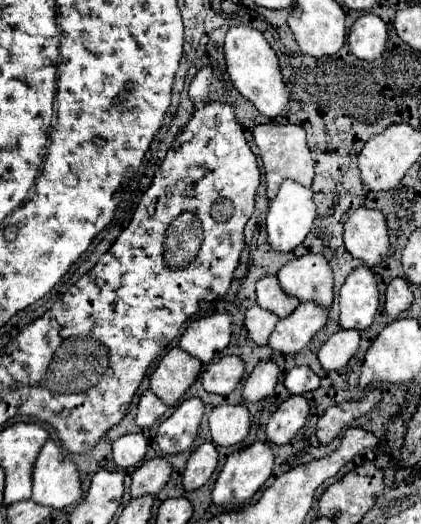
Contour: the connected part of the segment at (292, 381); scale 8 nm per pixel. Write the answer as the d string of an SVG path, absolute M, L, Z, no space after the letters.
M297 366L287 372L285 376L285 388L291 394L307 394L319 388L319 376L307 368L307 366Z

